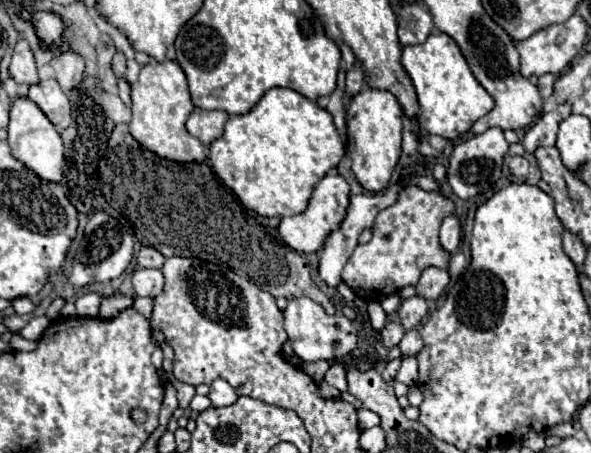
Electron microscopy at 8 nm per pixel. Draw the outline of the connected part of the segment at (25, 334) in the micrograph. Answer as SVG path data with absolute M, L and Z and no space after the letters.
M40 316L40 318L32 318L32 320L30 320L22 330L18 330L16 334L22 336L22 338L26 338L26 340L38 340L48 326L50 326L50 320L48 320L46 316Z

